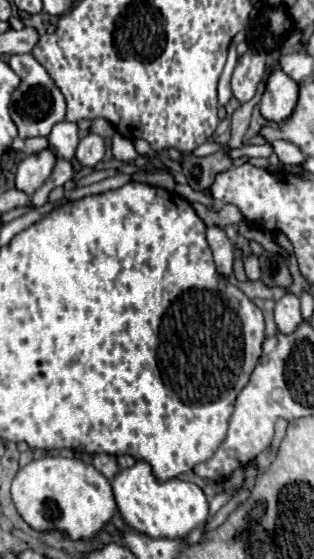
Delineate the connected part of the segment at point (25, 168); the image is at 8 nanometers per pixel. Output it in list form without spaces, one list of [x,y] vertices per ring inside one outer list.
[[[44,149],[36,155],[28,155],[16,171],[16,189],[32,195],[52,173],[56,157],[50,149]]]

